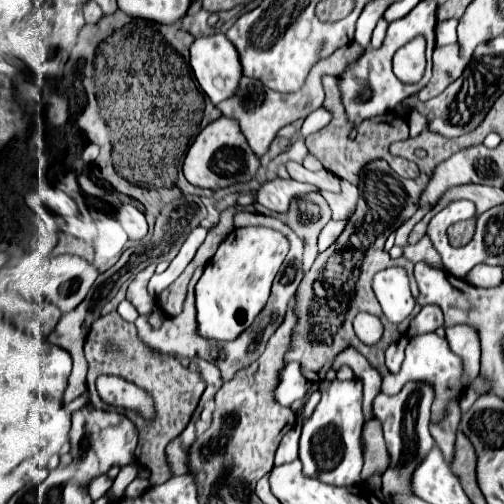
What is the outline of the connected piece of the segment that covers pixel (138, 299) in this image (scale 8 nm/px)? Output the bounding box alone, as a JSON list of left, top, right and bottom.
[126,264,157,314]

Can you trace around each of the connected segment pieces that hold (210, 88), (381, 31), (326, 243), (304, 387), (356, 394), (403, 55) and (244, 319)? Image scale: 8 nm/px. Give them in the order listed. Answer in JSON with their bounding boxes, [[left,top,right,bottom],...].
[[191,34,243,106],[371,18,387,48],[319,212,353,250],[277,362,311,406],[299,380,365,486],[393,38,425,82],[197,226,289,340]]

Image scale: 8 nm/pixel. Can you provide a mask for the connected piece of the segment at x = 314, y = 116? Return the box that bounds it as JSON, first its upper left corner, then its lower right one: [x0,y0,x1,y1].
[301,106,331,136]

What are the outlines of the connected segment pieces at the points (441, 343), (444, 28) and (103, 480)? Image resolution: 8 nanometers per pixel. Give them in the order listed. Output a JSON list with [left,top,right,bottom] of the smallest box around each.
[[381,332,465,424],[435,20,457,46],[89,474,113,500]]

